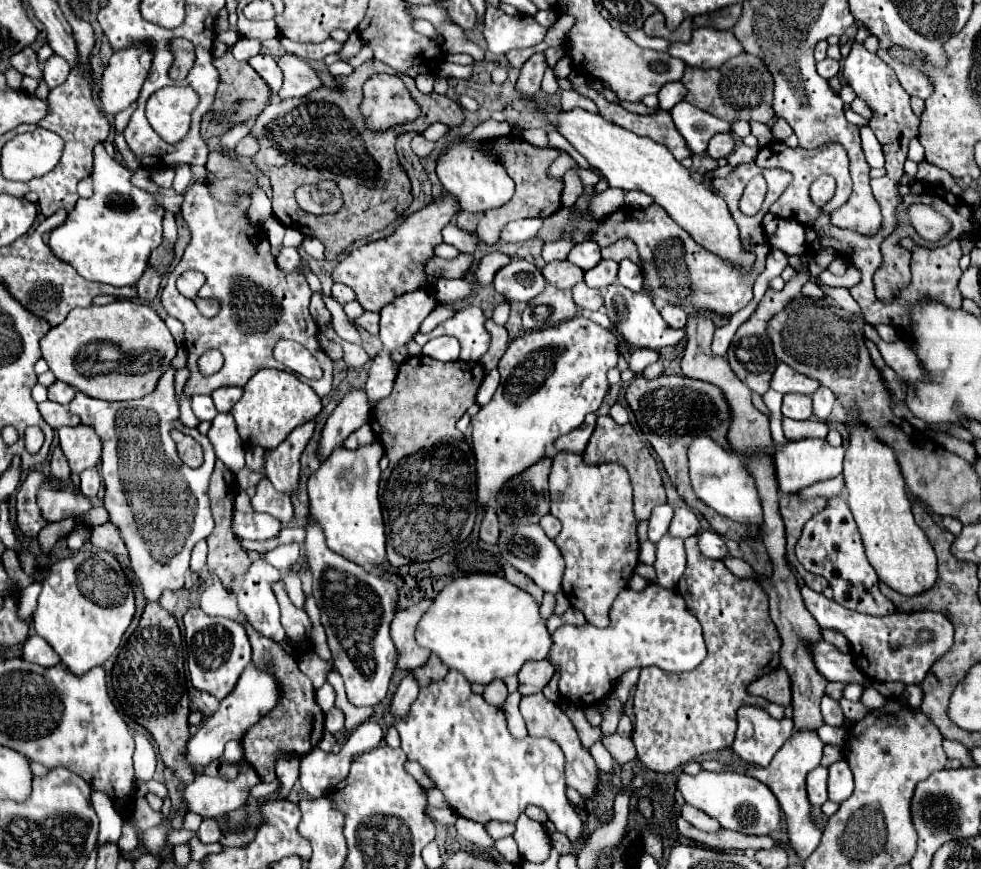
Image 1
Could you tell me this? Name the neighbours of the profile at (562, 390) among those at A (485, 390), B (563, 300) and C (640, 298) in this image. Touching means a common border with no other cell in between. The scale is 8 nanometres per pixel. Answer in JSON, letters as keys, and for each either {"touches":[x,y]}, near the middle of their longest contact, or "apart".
{"A":{"touches":[496,388]},"B":{"touches":[554,325]},"C":{"touches":[617,334]}}

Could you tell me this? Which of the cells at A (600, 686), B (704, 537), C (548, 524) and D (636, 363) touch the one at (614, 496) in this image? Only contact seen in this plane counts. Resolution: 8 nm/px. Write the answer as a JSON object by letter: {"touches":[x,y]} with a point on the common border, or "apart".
{"A":{"touches":[608,612]},"B":"apart","C":{"touches":[560,524]},"D":"apart"}

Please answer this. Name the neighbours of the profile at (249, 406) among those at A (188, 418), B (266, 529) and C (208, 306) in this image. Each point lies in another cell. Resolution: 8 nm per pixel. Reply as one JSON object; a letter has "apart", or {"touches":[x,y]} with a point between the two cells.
{"A":"apart","B":"apart","C":"apart"}

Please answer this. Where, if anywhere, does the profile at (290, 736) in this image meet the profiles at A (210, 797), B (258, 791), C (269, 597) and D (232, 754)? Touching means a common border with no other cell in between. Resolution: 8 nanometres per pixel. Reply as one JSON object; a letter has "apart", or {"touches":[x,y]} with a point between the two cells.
{"A":{"touches":[255,771]},"B":{"touches":[268,782]},"C":{"touches":[262,634]},"D":{"touches":[242,748]}}

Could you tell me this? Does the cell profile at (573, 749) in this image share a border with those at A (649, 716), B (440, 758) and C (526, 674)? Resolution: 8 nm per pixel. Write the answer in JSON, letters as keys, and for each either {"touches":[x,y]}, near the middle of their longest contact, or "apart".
{"A":"apart","B":{"touches":[560,750]},"C":{"touches":[531,694]}}

